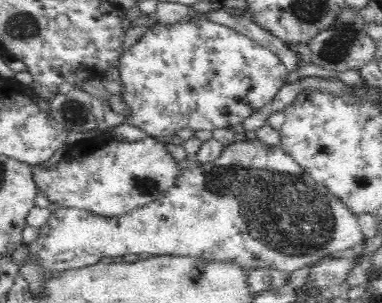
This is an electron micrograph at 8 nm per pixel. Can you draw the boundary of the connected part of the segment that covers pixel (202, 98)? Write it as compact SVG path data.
M180 21L176 24L155 25L152 29L147 30L134 45L130 46L121 54L116 68L119 70L123 85L123 94L121 97L124 100L124 105L126 105L126 113L120 114L123 118L122 123L134 125L134 127L142 129L148 137L164 143L168 143L172 137L176 137L176 135L178 135L180 131L184 131L184 129L192 129L192 131L214 131L214 129L220 129L220 127L231 128L232 126L238 125L238 123L243 123L243 121L247 117L250 117L257 109L264 107L264 105L270 103L270 101L276 97L280 88L286 84L286 77L289 73L287 67L282 63L282 60L269 49L247 39L231 27L204 21L191 23Z

